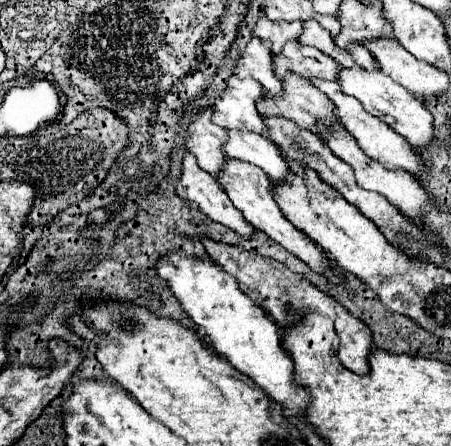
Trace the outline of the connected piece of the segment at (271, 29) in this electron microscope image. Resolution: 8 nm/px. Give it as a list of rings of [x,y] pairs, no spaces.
[[[267,16],[259,18],[253,28],[253,36],[259,36],[271,42],[273,54],[281,52],[283,42],[299,38],[299,32],[301,32],[301,22],[271,22]]]

